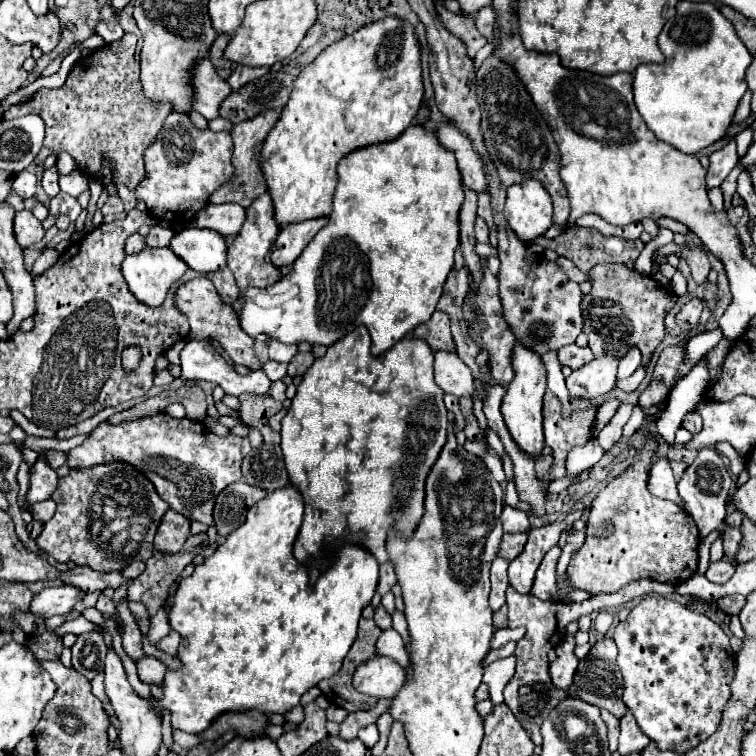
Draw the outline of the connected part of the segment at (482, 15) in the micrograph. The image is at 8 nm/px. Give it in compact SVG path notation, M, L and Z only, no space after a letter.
M490 6L482 8L482 10L476 14L474 22L476 22L476 28L478 28L478 32L480 32L482 36L486 36L488 40L492 40L492 36L494 36L494 22L496 22L494 10L492 10Z

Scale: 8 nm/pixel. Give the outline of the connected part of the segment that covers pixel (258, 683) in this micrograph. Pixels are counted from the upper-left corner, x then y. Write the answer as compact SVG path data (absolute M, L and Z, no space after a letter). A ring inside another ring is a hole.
M286 486L286 488L280 488L272 494L268 494L264 500L256 502L250 512L248 512L248 518L244 522L244 526L240 526L238 530L234 530L224 544L220 544L216 548L216 552L206 558L204 564L200 564L192 576L188 578L182 578L180 584L178 584L178 590L176 590L176 596L172 600L172 610L170 610L170 616L168 616L168 622L170 622L170 628L176 630L182 640L180 640L180 646L178 646L178 654L176 658L180 660L180 668L178 670L172 670L166 666L166 674L164 674L164 680L162 680L162 698L154 698L150 696L150 708L156 712L156 714L164 714L170 712L170 724L172 724L172 730L184 730L188 734L200 734L204 732L220 714L226 714L226 712L240 712L240 710L258 710L262 714L286 714L288 710L292 710L294 706L300 704L300 698L306 690L310 690L312 686L316 686L322 678L332 678L340 668L342 668L342 662L344 662L344 656L348 654L354 638L356 638L356 630L358 630L358 620L362 616L362 608L370 604L374 592L376 592L376 584L378 584L378 562L374 560L374 556L370 556L366 550L358 548L356 544L348 542L348 544L342 544L340 548L336 548L332 554L332 564L328 570L324 570L324 574L320 574L316 586L308 586L308 570L304 564L300 564L294 554L292 554L292 544L296 540L296 534L300 530L300 524L302 524L302 516L304 516L304 500L300 496L300 492L294 488L294 486Z

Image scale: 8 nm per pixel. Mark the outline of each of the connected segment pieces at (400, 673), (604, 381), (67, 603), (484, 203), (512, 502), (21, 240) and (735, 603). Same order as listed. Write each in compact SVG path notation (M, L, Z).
M378 656L358 666L354 672L354 688L372 698L392 698L404 684L404 668L386 656Z
M600 356L582 366L580 370L574 370L566 378L570 398L594 400L602 394L608 394L616 384L616 370L618 370L616 356Z
M62 584L62 586L48 586L44 588L40 594L34 596L30 610L32 612L40 612L42 618L50 618L50 616L66 616L76 602L80 602L84 598L86 592L82 592L80 588L72 586L72 584Z
M478 192L478 216L486 220L488 228L492 234L496 234L496 226L494 226L494 220L492 220L492 210L490 210L490 196L488 192Z
M506 482L506 496L504 496L504 502L506 502L508 506L514 506L514 508L524 510L525 512L531 510L529 503L519 499L519 494L516 488L514 488L514 482Z
M20 210L14 216L14 236L20 248L28 248L34 242L40 242L44 238L44 228L40 220L32 216L30 210Z
M740 594L724 596L724 598L720 598L720 602L718 602L718 610L724 612L724 614L740 614L740 610L744 608L744 604L746 604L746 598L740 596Z

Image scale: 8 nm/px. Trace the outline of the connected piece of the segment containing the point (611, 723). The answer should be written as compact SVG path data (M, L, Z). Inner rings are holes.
M602 710L602 720L608 726L608 740L610 740L610 750L618 750L618 734L620 734L620 722L616 716L612 716L608 710Z

